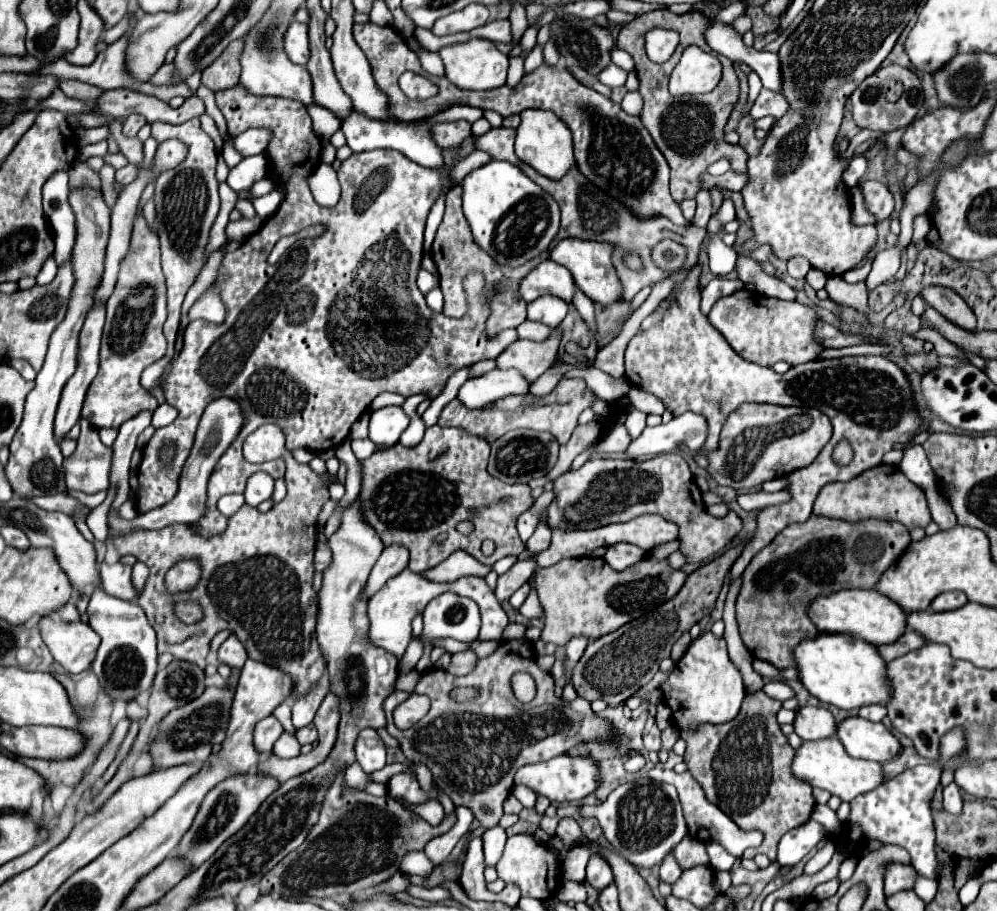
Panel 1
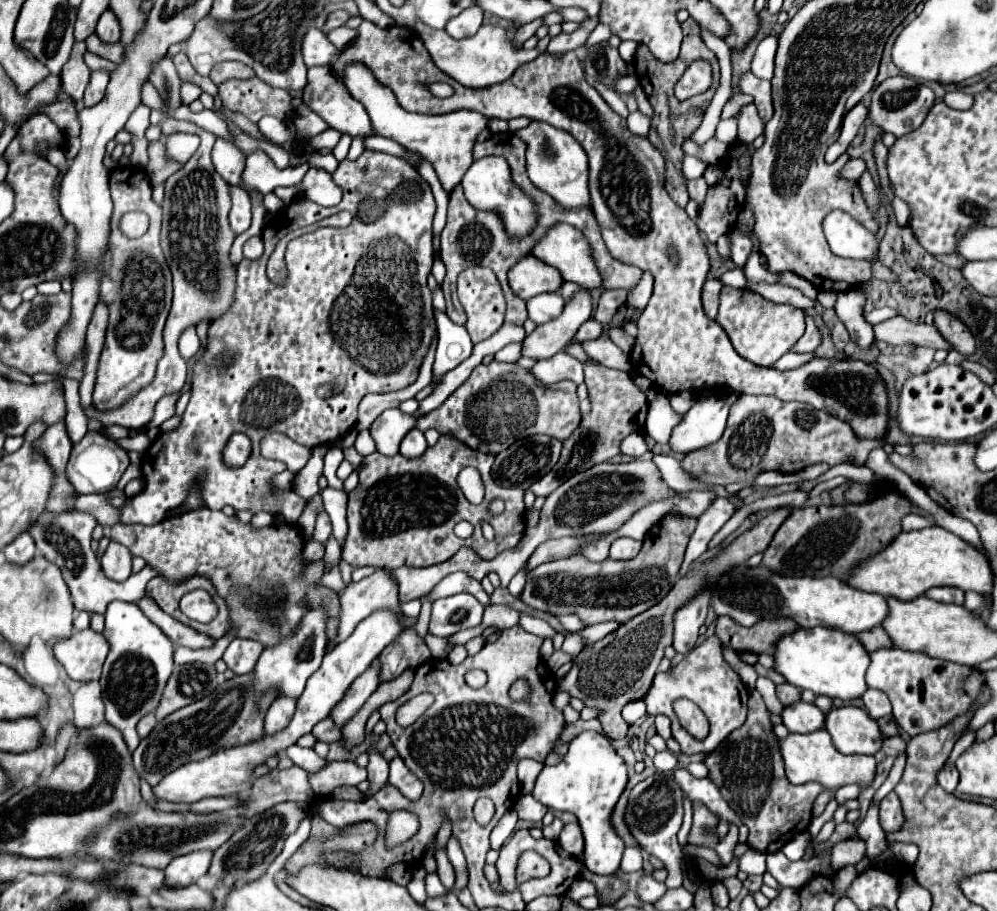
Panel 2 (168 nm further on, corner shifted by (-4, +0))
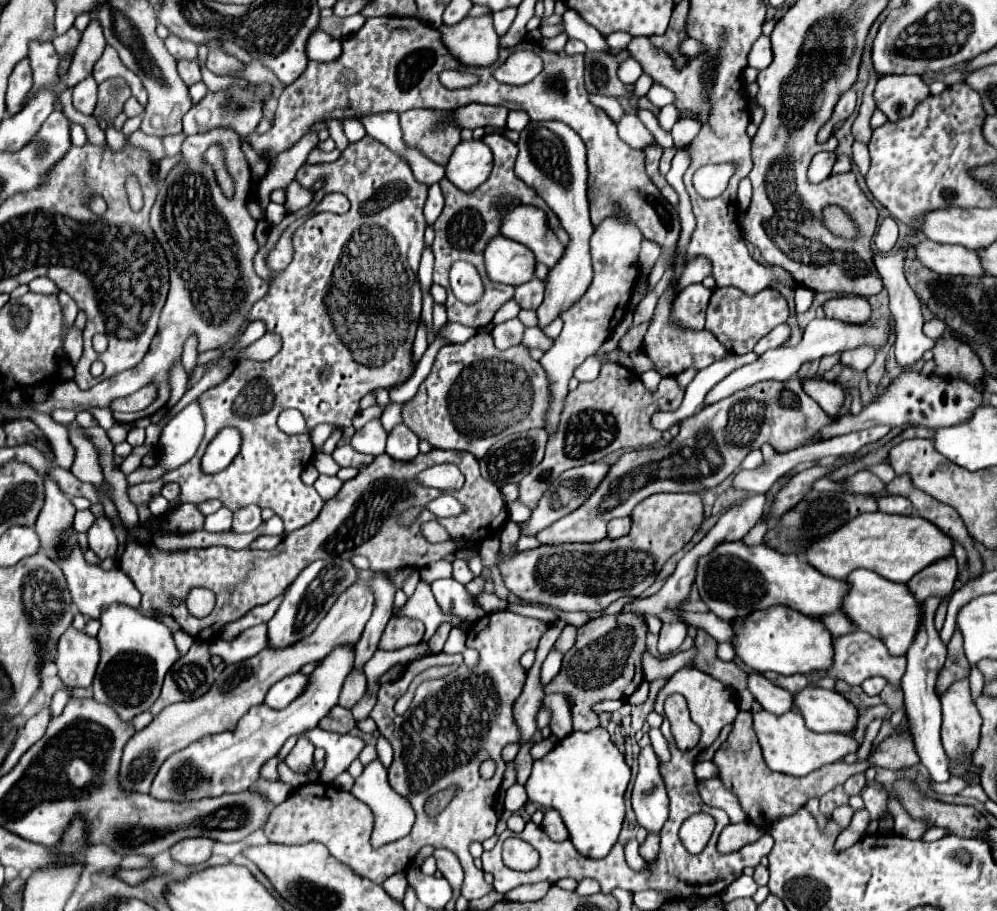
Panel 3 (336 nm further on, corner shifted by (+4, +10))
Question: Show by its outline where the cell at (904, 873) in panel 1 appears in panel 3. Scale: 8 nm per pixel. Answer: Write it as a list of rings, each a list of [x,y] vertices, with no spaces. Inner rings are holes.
[[[845,805],[845,807],[837,807],[835,811],[833,811],[833,821],[841,827],[841,829],[847,829],[847,813],[853,813],[853,809],[849,807],[849,805]]]

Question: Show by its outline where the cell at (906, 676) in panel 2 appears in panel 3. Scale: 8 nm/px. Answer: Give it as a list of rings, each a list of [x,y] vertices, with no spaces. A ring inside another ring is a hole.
[[[853,631],[849,635],[841,635],[835,637],[835,667],[833,671],[821,673],[821,675],[829,675],[833,679],[841,679],[849,685],[859,685],[869,677],[883,677],[889,685],[893,685],[895,689],[901,687],[901,679],[905,675],[907,669],[907,657],[895,657],[887,651],[885,643],[865,631]]]

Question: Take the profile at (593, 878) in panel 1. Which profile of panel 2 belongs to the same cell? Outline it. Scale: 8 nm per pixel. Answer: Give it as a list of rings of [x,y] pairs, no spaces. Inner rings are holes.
[[[583,731],[579,733],[571,745],[569,753],[563,757],[561,763],[549,767],[545,765],[539,773],[531,795],[543,803],[547,809],[553,811],[569,811],[577,817],[579,827],[585,839],[585,865],[589,871],[597,875],[613,875],[619,871],[621,855],[625,849],[623,839],[615,833],[611,823],[611,813],[627,787],[627,767],[623,757],[611,745],[611,739],[597,731]]]

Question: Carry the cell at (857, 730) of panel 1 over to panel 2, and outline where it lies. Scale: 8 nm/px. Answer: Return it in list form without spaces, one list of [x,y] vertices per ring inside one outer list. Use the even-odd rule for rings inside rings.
[[[855,705],[831,707],[825,713],[825,729],[841,753],[875,755],[881,747],[881,729],[863,709]]]

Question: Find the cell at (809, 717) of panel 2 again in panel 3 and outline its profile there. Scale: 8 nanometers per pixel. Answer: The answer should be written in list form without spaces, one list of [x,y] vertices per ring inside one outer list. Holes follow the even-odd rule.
[[[761,673],[749,675],[749,691],[757,699],[757,703],[761,703],[761,707],[773,715],[783,715],[795,709],[793,693],[769,683]]]

